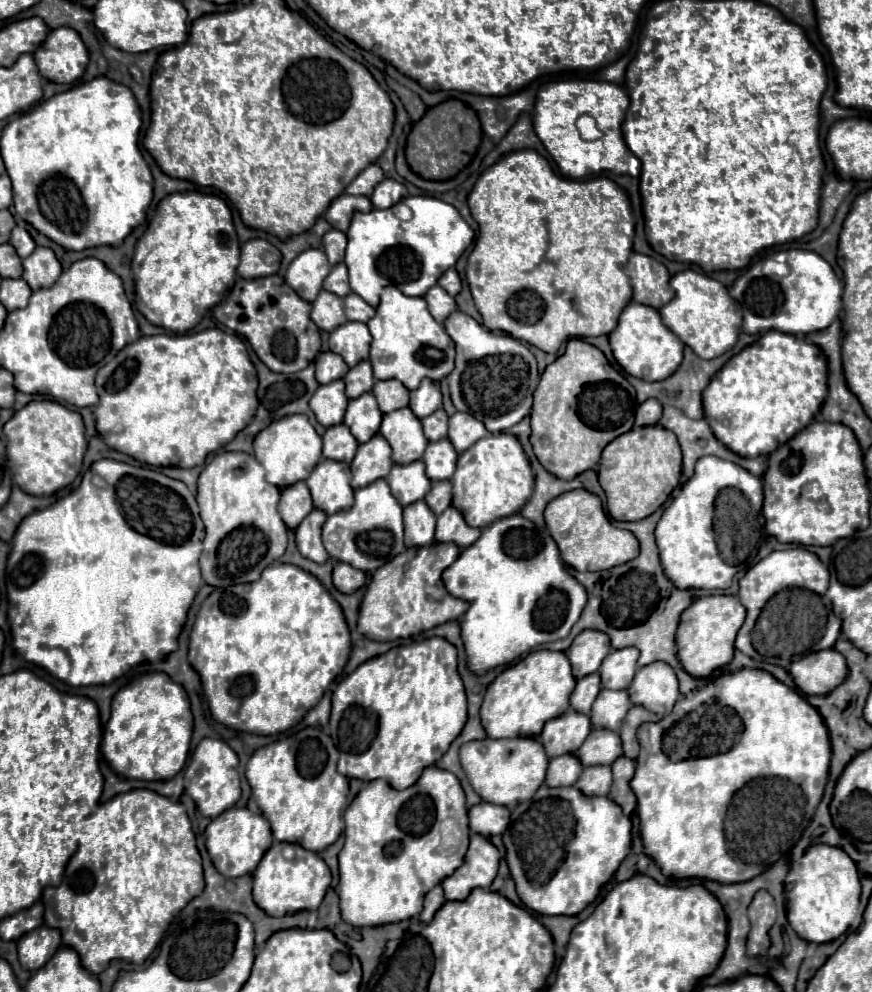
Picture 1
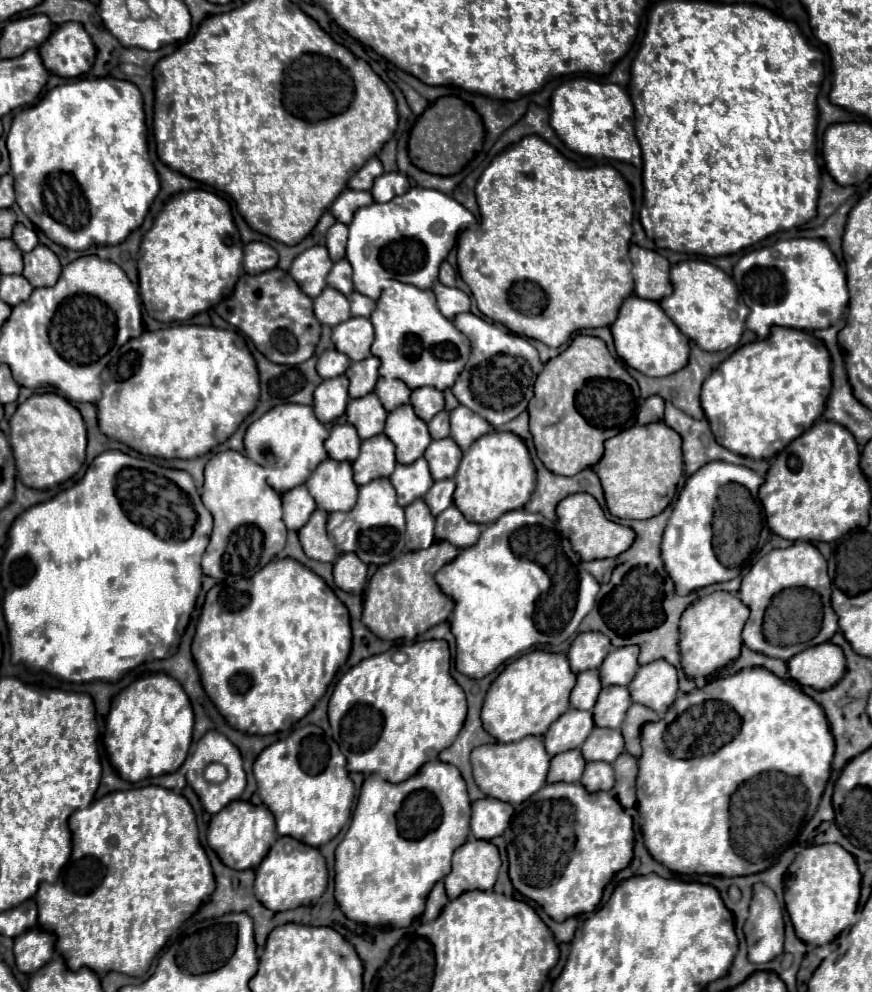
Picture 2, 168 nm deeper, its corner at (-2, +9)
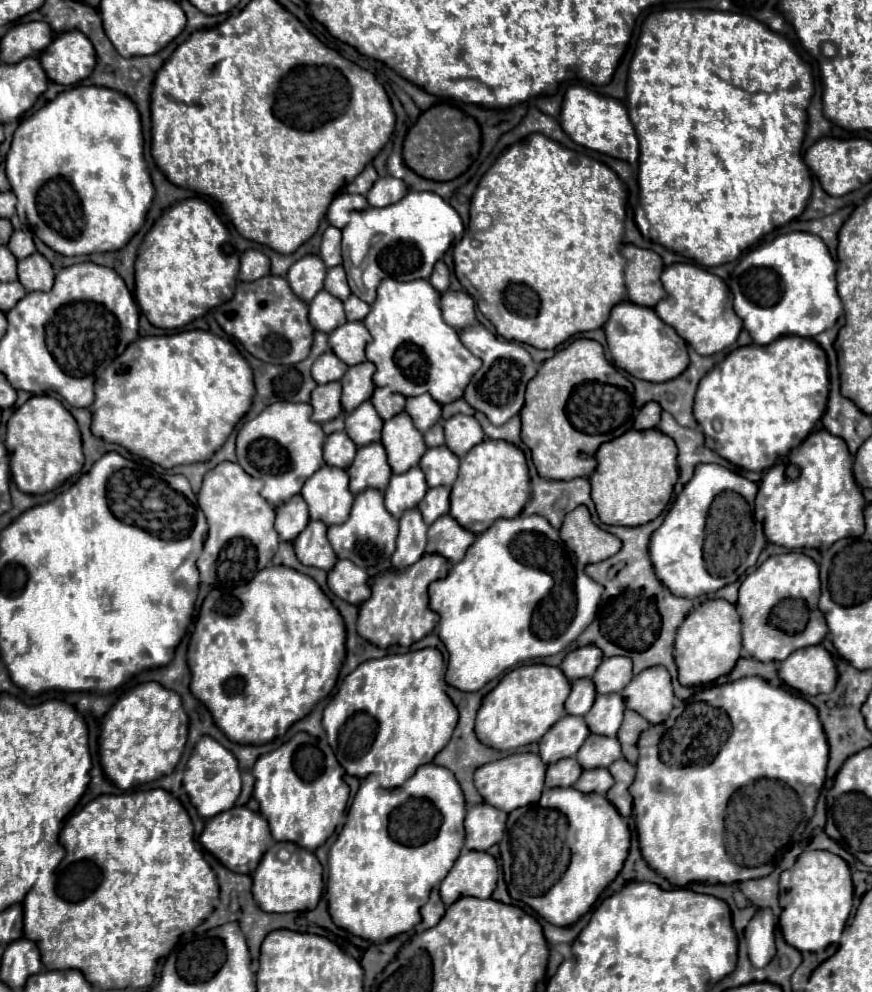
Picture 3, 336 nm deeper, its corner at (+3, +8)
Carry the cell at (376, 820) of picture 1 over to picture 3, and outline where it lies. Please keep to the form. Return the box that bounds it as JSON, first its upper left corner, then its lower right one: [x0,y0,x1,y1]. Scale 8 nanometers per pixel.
[323,764,465,942]

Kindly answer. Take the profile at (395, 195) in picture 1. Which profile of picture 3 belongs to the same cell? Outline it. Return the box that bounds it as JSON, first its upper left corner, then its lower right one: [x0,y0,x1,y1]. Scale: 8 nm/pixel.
[367,176,407,206]

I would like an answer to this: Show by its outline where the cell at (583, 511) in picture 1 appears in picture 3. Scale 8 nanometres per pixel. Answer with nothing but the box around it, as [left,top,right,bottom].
[559,506,623,564]

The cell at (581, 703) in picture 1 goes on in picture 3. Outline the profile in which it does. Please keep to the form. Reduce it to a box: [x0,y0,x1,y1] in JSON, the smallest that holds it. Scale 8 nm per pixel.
[565,678,595,714]

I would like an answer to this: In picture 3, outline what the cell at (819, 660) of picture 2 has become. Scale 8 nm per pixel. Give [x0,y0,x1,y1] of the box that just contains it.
[779,644,837,694]

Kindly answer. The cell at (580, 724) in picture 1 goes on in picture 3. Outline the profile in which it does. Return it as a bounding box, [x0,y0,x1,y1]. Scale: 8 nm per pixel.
[539,716,589,764]

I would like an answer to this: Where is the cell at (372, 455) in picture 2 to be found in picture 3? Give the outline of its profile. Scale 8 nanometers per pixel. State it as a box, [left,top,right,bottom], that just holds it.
[347,442,391,494]

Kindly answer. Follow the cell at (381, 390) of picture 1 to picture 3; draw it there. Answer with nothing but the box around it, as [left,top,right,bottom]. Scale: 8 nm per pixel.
[371,388,406,420]

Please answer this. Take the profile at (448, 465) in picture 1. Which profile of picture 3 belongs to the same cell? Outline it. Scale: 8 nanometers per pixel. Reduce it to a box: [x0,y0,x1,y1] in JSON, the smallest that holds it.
[419,446,459,486]

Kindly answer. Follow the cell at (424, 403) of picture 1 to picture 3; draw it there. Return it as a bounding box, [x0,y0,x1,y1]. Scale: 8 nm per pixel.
[405,394,441,432]

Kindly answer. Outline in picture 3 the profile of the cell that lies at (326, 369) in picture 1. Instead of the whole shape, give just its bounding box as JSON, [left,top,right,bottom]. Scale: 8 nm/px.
[311,350,347,384]

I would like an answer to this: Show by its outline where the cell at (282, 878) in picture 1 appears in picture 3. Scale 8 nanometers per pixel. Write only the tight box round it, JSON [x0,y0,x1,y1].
[253,842,323,912]

